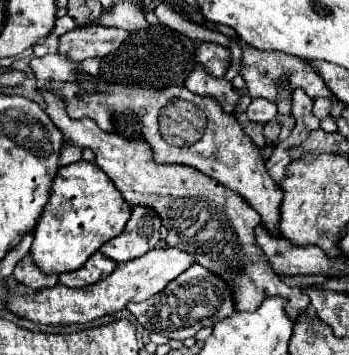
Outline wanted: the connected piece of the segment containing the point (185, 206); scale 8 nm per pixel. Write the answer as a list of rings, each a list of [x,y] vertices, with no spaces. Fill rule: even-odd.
[[[55,53],[55,55],[45,55],[45,57],[33,57],[29,61],[29,67],[31,67],[33,77],[35,77],[35,89],[41,93],[41,97],[47,103],[45,111],[47,111],[47,115],[51,115],[51,121],[57,125],[57,129],[61,129],[63,141],[77,145],[77,147],[89,147],[95,153],[95,163],[107,173],[107,177],[123,193],[123,197],[129,205],[149,207],[161,217],[163,227],[169,231],[169,235],[165,239],[167,247],[179,247],[187,253],[195,253],[195,263],[211,269],[213,273],[219,273],[219,277],[223,277],[225,281],[231,281],[231,287],[233,287],[231,291],[235,293],[235,311],[255,311],[263,303],[263,299],[277,295],[277,297],[283,297],[287,301],[285,313],[289,317],[297,315],[297,311],[303,307],[303,293],[301,293],[299,287],[285,285],[279,279],[279,275],[273,271],[273,267],[269,265],[263,251],[255,247],[255,227],[261,223],[261,217],[255,209],[251,209],[251,205],[247,205],[247,201],[239,193],[219,185],[217,181],[213,181],[211,177],[203,175],[201,171],[197,171],[193,167],[157,163],[153,159],[151,147],[145,141],[127,141],[117,133],[107,133],[107,131],[99,129],[99,125],[95,125],[95,121],[91,121],[87,117],[85,119],[71,119],[65,113],[65,103],[63,103],[59,93],[53,93],[51,81],[75,83],[79,73],[95,75],[101,69],[101,59],[85,59],[81,63],[75,63],[75,61],[67,61],[67,57],[59,57],[59,53]]]

